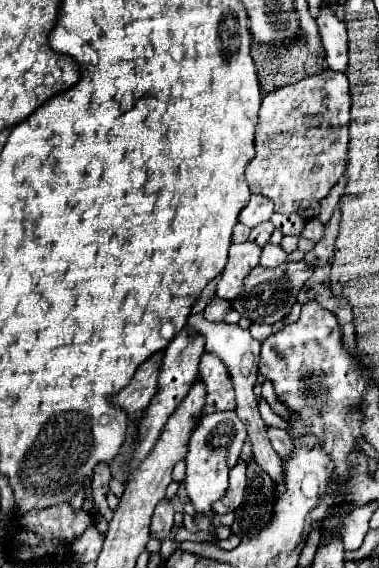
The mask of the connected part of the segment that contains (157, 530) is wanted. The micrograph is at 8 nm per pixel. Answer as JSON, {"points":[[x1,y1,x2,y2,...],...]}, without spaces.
{"points":[[169,499,159,501,159,505,155,507,153,513,153,521,151,521,151,535,165,539,173,527,173,505,169,503]]}

